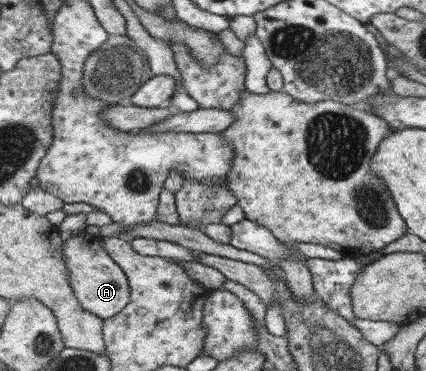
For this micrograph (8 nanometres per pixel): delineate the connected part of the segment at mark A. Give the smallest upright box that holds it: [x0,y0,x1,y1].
[61,232,129,320]

